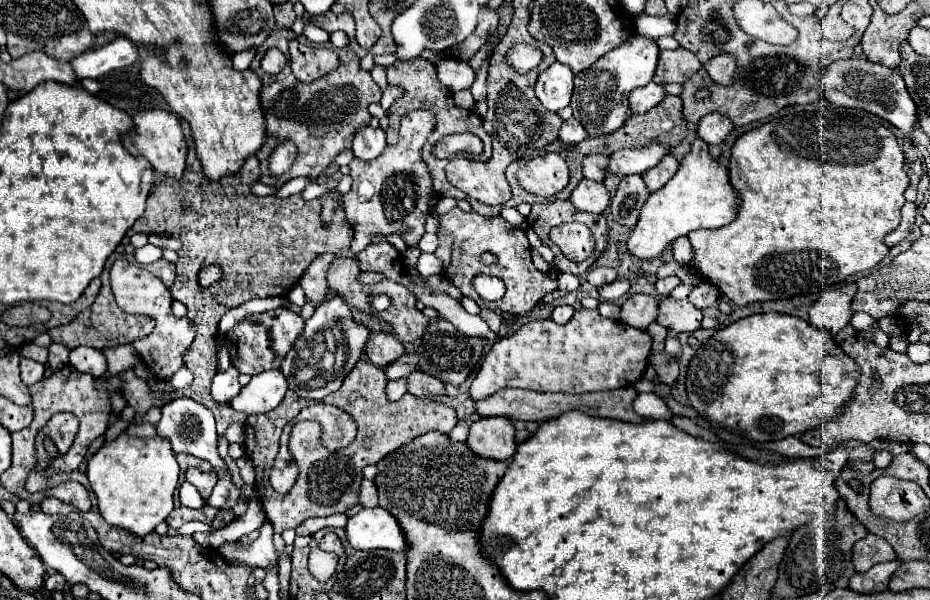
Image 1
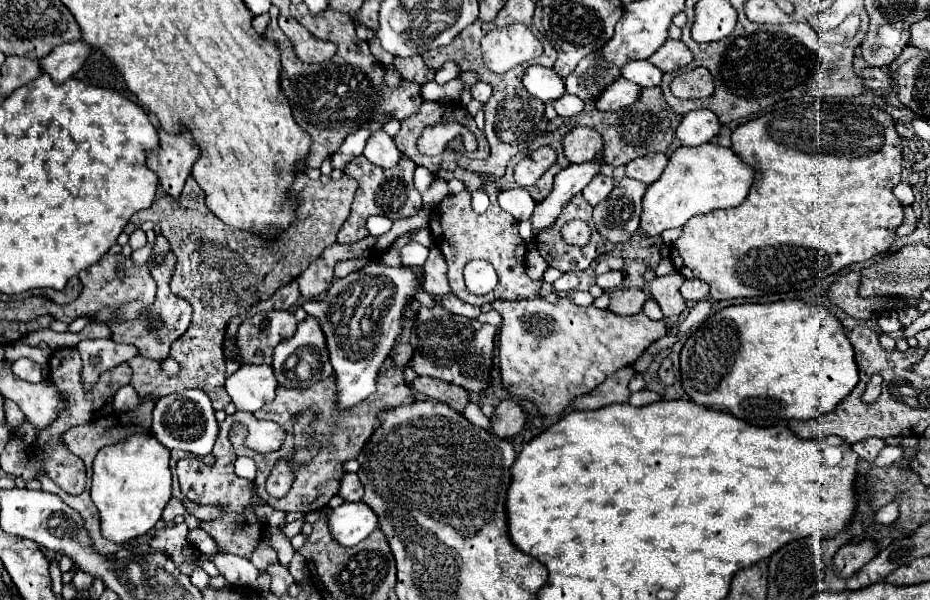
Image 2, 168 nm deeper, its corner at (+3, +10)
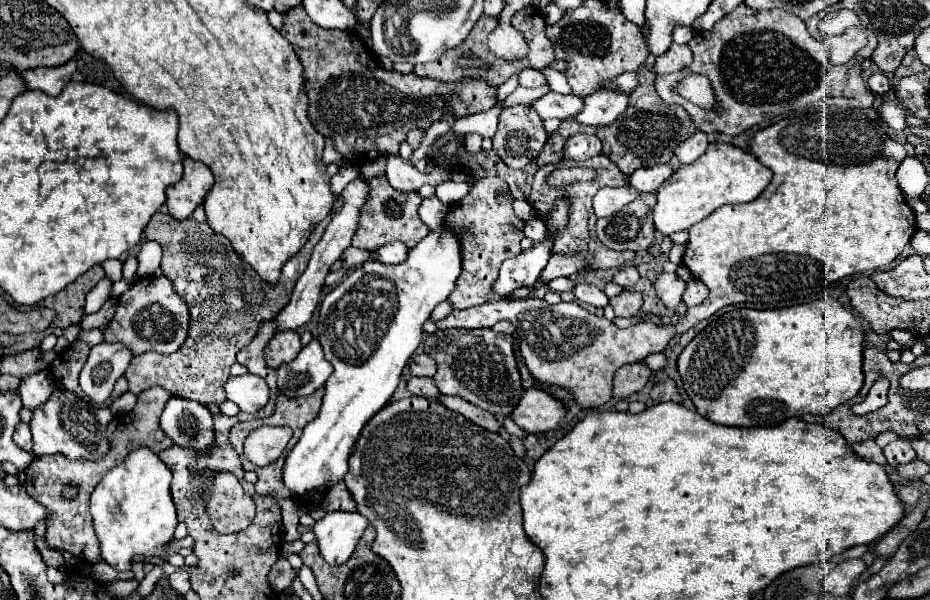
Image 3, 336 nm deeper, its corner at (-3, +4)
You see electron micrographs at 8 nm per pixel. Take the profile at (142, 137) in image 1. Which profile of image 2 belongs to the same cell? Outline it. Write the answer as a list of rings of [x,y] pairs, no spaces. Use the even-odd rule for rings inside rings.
[[[158,129],[158,135],[160,149],[148,155],[148,165],[158,175],[164,191],[170,197],[178,199],[186,179],[192,173],[192,165],[200,155],[200,149],[196,147],[192,135],[186,129],[178,137],[168,135],[162,129]]]

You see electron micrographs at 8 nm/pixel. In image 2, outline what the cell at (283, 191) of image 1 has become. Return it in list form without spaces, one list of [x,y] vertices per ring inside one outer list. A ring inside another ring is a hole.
[[[386,131],[382,133],[372,133],[366,147],[364,147],[364,153],[362,153],[370,163],[382,167],[382,169],[390,169],[394,165],[398,165],[398,161],[402,159],[402,153],[398,151],[396,143],[392,137],[386,135]]]

